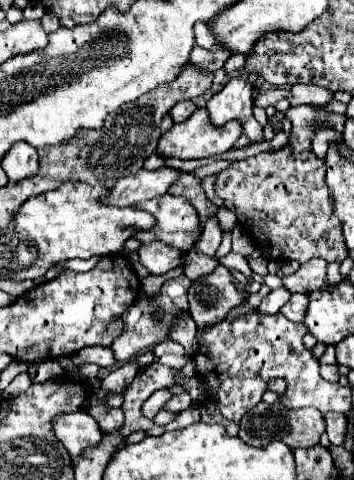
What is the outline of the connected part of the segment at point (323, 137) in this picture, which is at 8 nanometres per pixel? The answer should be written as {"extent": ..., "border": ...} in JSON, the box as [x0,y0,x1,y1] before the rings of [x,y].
{"extent":[312,128,336,159],"border":[[[330,128],[321,129],[313,138],[312,148],[319,158],[324,159],[330,142],[336,142],[336,132]]]}

